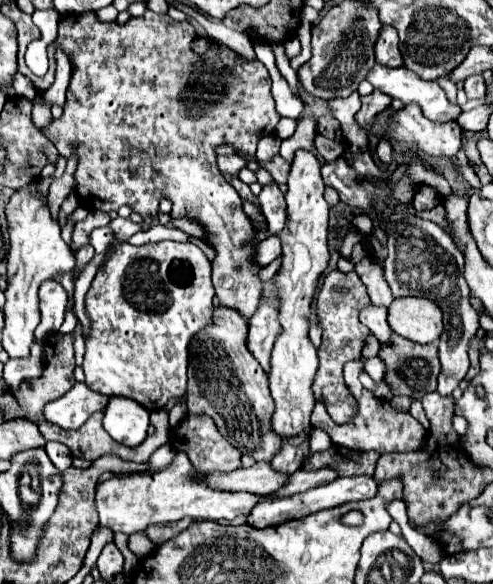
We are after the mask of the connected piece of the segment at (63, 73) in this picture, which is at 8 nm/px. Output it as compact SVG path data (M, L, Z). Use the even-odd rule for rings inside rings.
M58 52L58 70L56 70L56 82L48 88L40 92L42 102L50 104L50 106L62 106L64 98L66 98L66 88L68 88L68 78L70 78L70 62L68 58Z

